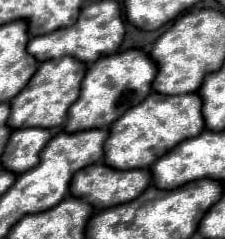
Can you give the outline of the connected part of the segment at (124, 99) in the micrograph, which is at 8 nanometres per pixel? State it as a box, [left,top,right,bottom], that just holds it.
[63,49,155,133]

